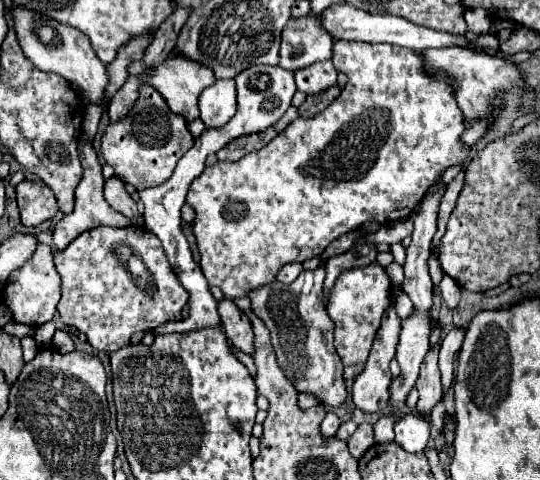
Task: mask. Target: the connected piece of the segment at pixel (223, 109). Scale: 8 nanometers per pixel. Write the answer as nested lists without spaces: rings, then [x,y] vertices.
[[[217,80],[213,86],[205,88],[199,96],[199,110],[207,128],[225,126],[237,110],[235,80]]]

